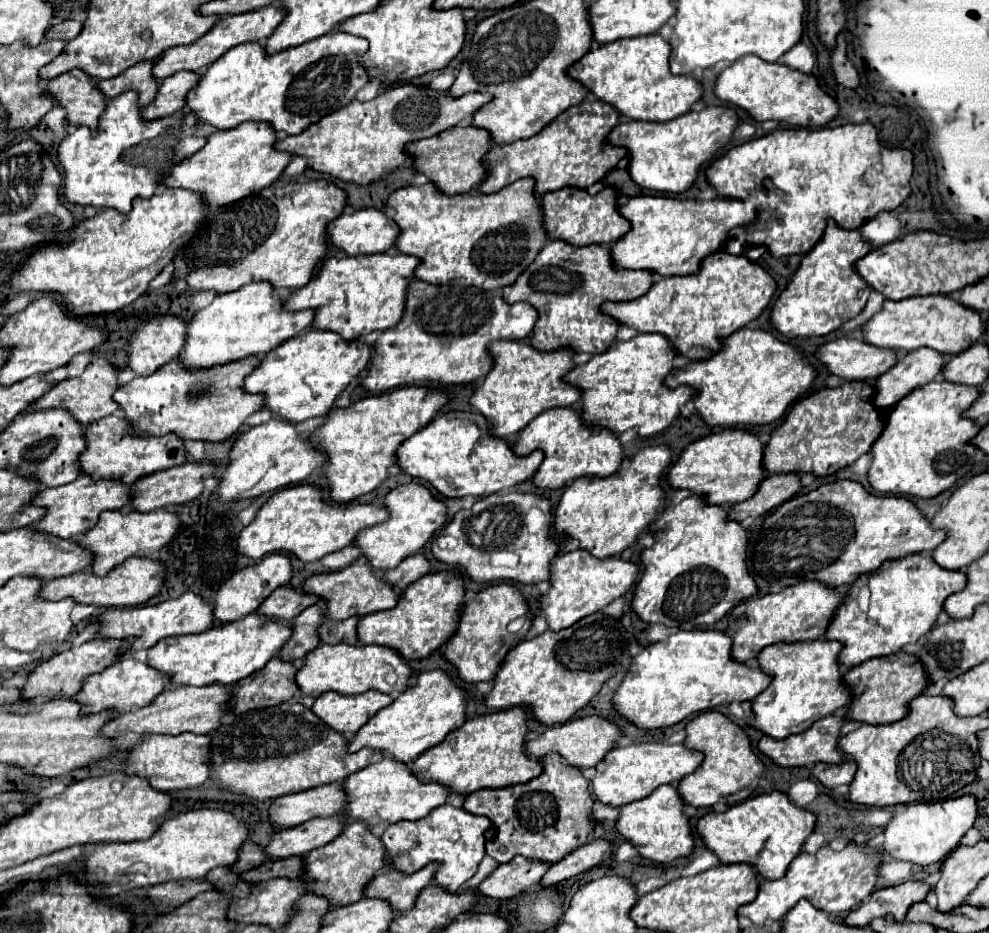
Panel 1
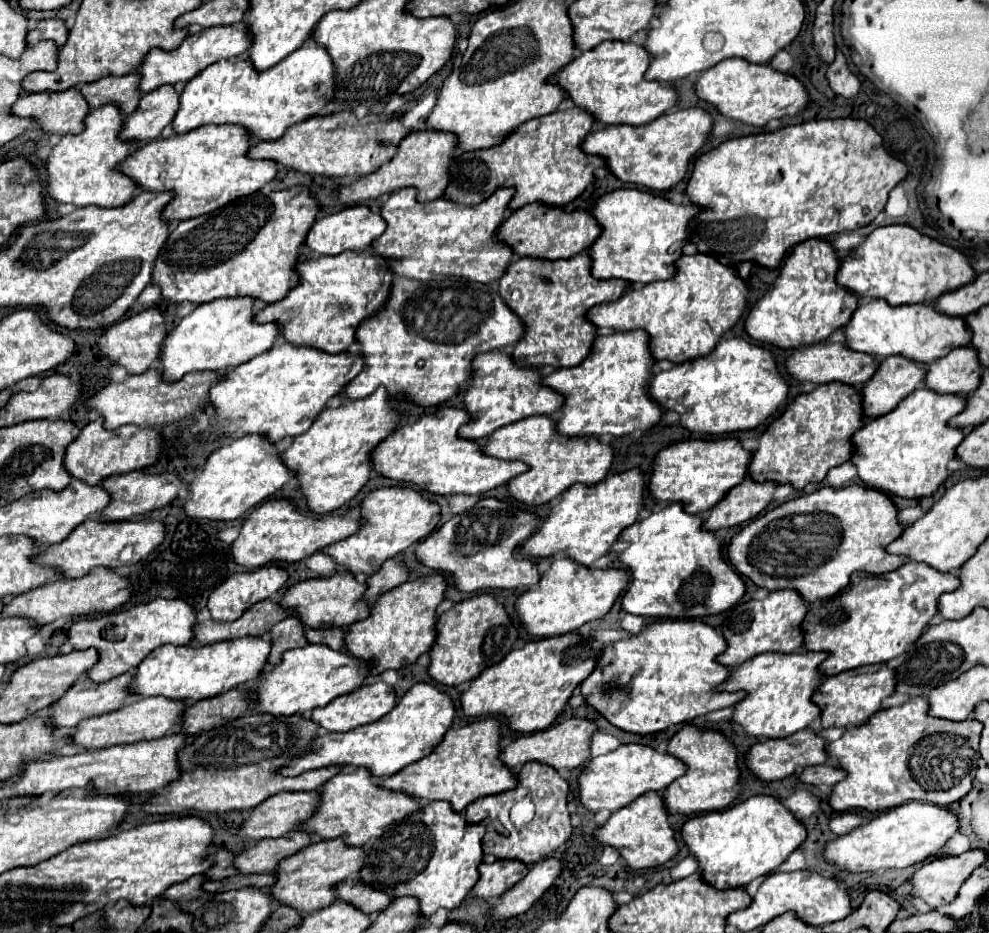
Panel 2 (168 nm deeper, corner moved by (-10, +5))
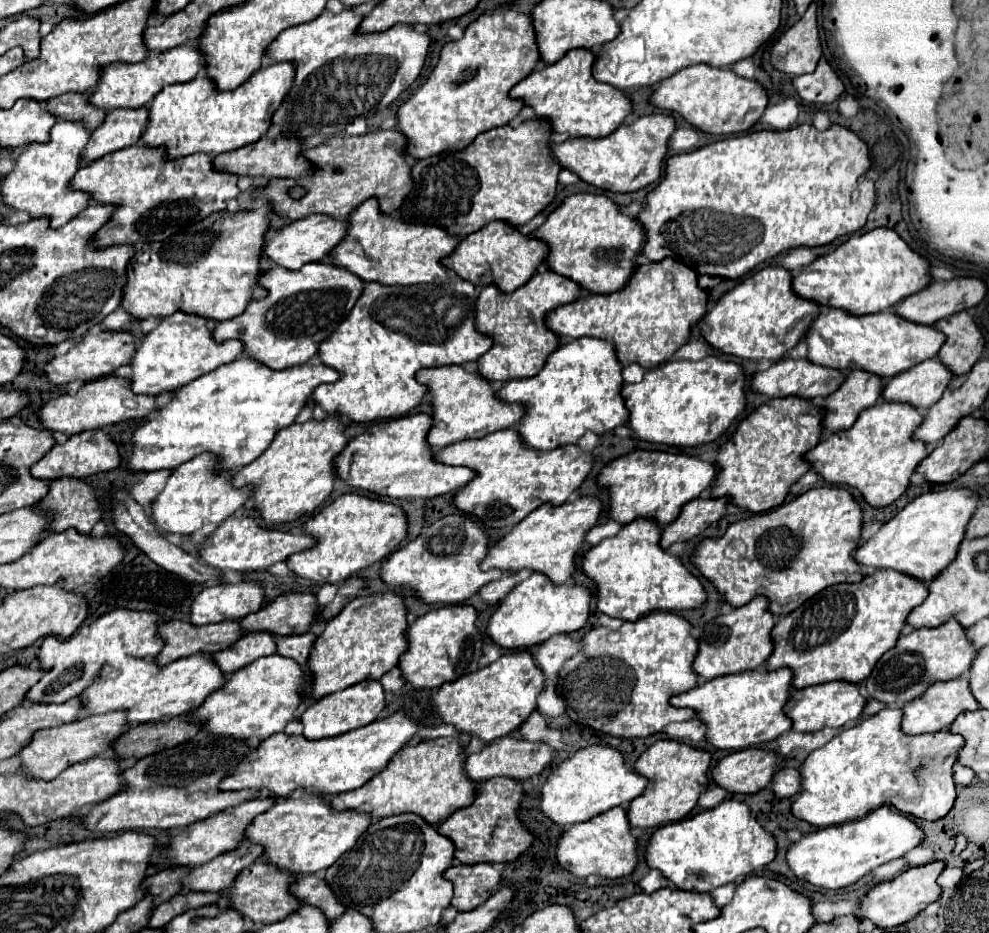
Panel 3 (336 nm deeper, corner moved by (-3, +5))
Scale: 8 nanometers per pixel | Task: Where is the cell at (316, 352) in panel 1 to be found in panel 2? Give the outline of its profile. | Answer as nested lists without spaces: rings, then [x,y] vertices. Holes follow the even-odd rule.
[[[280,339],[268,353],[230,369],[226,379],[210,389],[210,405],[214,407],[210,419],[216,423],[214,435],[230,437],[236,431],[262,433],[268,435],[270,441],[302,435],[326,403],[362,371],[362,365],[362,355],[348,351],[326,353],[316,347],[292,345]]]

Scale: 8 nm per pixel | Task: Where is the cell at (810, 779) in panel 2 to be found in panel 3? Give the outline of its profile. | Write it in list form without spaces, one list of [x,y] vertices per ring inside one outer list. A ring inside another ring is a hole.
[[[785,767],[785,769],[779,769],[779,771],[773,775],[771,791],[773,791],[773,795],[775,795],[777,799],[791,799],[791,797],[797,795],[799,783],[801,783],[799,771],[797,771],[797,769],[791,769],[791,767]]]

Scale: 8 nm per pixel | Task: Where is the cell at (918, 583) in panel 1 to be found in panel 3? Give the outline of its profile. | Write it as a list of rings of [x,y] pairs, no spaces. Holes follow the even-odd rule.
[[[879,569],[857,583],[831,585],[799,605],[793,613],[777,617],[771,631],[773,653],[765,671],[789,667],[793,671],[793,689],[829,681],[859,683],[871,673],[879,657],[897,643],[907,615],[925,597],[925,583],[893,569]]]

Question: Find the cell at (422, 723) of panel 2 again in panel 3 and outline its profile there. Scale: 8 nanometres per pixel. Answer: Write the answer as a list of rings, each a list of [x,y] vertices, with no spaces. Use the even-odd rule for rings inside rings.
[[[395,713],[383,721],[375,721],[373,725],[365,725],[365,729],[355,729],[353,733],[343,733],[341,737],[331,737],[329,741],[311,741],[303,735],[285,735],[277,733],[261,741],[261,745],[255,751],[249,751],[237,765],[227,773],[219,785],[221,791],[239,791],[239,789],[255,789],[257,797],[273,797],[273,799],[287,799],[295,789],[305,789],[315,795],[339,795],[351,789],[357,789],[365,785],[375,773],[383,771],[389,763],[389,759],[407,745],[407,741],[419,731],[419,725],[409,719],[403,713]]]

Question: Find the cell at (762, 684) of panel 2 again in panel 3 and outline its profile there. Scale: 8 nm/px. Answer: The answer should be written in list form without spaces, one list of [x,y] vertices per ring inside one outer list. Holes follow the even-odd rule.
[[[789,669],[777,671],[743,671],[737,675],[717,677],[707,683],[699,683],[687,693],[669,699],[673,707],[689,707],[695,711],[697,721],[705,723],[705,739],[719,749],[747,749],[765,741],[777,739],[781,733],[791,729],[791,719],[783,713],[783,705],[789,701],[791,691]]]

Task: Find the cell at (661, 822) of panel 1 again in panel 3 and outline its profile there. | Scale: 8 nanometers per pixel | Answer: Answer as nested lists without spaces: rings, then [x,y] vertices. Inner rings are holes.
[[[613,807],[607,813],[593,817],[591,821],[565,829],[557,839],[555,859],[561,869],[581,879],[589,875],[599,875],[605,879],[619,879],[629,875],[637,865],[637,839],[631,835],[625,807]]]

